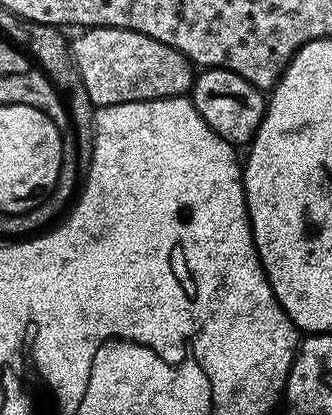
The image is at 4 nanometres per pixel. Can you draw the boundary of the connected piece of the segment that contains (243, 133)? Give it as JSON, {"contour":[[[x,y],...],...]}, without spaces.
{"contour":[[[226,68],[198,71],[191,89],[191,99],[203,122],[207,122],[207,126],[211,126],[215,134],[219,134],[228,144],[234,146],[245,146],[252,141],[263,122],[267,103],[266,93],[262,89],[251,86],[247,78],[239,78],[239,74]]]}

